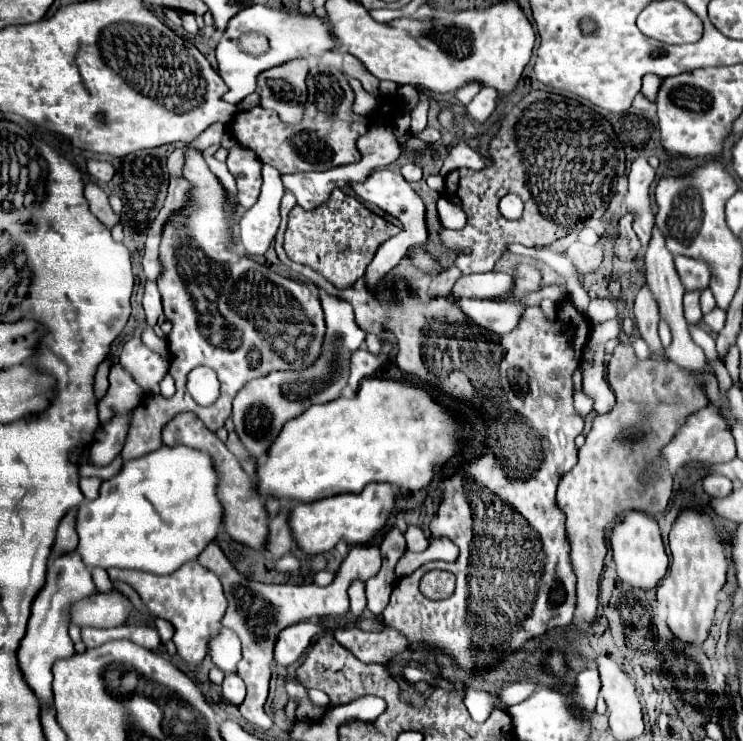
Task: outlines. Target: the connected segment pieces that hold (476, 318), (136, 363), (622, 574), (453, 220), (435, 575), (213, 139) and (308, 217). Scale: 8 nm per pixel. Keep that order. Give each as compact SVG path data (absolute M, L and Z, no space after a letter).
M458 301L456 305L470 321L492 333L512 331L524 313L518 301Z
M132 337L124 343L120 363L132 373L134 381L142 385L148 395L158 395L158 383L168 373L168 361L150 351L140 337Z
M638 511L624 513L624 517L616 521L610 529L610 549L612 549L612 559L616 563L620 581L632 587L652 589L666 575L668 555L660 537L660 529L658 529L658 523L646 513L638 513Z
M441 196L437 202L437 210L442 226L445 229L463 229L467 223L466 213L460 206L448 201L446 196Z
M428 571L420 581L420 591L428 599L446 599L454 593L456 577L450 571Z
M213 123L204 133L200 133L200 137L198 137L200 143L196 141L194 145L200 147L200 151L202 151L202 149L208 149L213 144L220 143L224 134L224 128L225 126L222 123Z
M334 189L330 197L314 211L304 211L300 205L290 211L284 249L292 261L308 265L310 269L324 275L338 289L346 289L362 277L376 247L398 233L400 227L372 213L358 199L344 193L342 189Z

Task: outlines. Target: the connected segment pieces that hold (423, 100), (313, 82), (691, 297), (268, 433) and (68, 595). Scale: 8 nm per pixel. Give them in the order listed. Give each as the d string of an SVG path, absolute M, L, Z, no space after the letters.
M418 89L418 93L420 93L420 101L418 101L418 105L410 111L410 117L412 117L410 129L414 129L414 133L416 133L416 131L422 131L422 129L426 127L426 117L428 117L428 95L426 95L422 89Z
M310 69L306 77L308 99L304 103L306 113L300 123L290 125L280 121L278 113L264 107L252 107L248 111L238 111L230 121L232 137L246 149L252 149L260 161L274 165L280 173L296 171L318 171L318 165L336 167L360 161L360 151L356 147L358 137L368 133L372 117L358 115L352 111L354 93L340 71L318 71Z
M690 291L684 295L684 317L692 325L696 325L702 319L702 311L698 305L698 291Z
M320 291L320 301L326 315L326 341L322 357L304 371L274 371L266 377L252 379L234 399L232 421L236 425L236 435L256 459L264 459L266 449L288 419L300 415L314 403L328 403L340 395L348 377L350 353L354 353L354 349L358 349L366 339L366 333L356 325L352 307L346 301L332 297L326 291Z
M68 553L66 557L54 559L54 563L47 569L46 584L32 604L28 631L18 649L18 661L20 661L20 669L24 673L24 679L42 701L48 701L48 703L52 701L52 665L54 665L54 661L72 657L76 653L68 634L68 611L72 601L79 601L90 593L94 593L92 574L82 559L78 557L78 553Z

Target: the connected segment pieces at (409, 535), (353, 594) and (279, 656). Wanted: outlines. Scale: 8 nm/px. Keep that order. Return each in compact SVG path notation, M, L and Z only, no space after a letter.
M408 525L408 529L406 529L404 537L406 537L408 551L416 551L416 553L418 553L418 551L424 551L424 549L428 547L428 539L424 537L422 529L420 529L420 527L416 527L416 525Z
M356 581L354 585L350 585L348 589L348 596L350 599L350 613L354 617L358 617L364 607L366 607L366 595L364 595L364 583L362 581Z
M298 621L284 627L274 645L274 663L282 667L292 665L322 631L326 631L326 625L318 625L316 621Z

